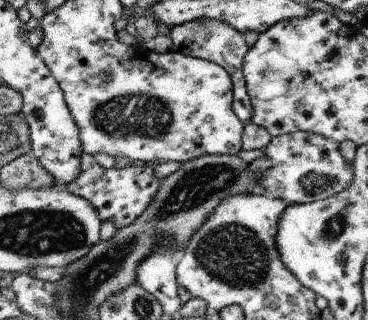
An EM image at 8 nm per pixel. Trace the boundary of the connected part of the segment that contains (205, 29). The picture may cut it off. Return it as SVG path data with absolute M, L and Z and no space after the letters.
M194 19L194 21L174 25L174 27L170 28L169 36L172 39L172 50L176 50L182 55L212 61L226 70L231 79L232 111L242 123L250 121L252 107L250 107L250 100L245 90L241 70L243 57L248 48L243 34L230 27L228 23L222 23L222 21L216 21L216 19Z

